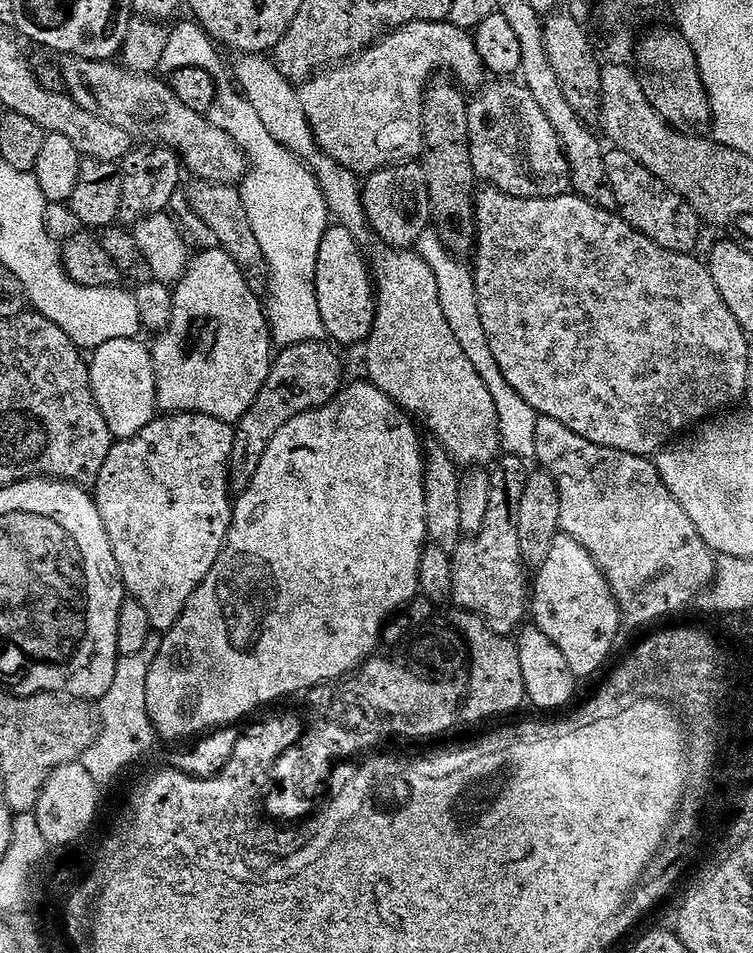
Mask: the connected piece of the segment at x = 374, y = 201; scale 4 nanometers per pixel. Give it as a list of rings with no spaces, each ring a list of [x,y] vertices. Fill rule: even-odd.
[[[416,162],[394,164],[390,168],[380,168],[377,172],[367,173],[360,189],[360,207],[366,224],[376,231],[380,240],[385,240],[387,247],[392,250],[408,250],[420,239],[423,232],[430,228],[430,196],[428,194],[428,173]]]

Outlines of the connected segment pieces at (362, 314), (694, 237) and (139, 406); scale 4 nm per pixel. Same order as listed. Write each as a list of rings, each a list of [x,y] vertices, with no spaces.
[[[339,226],[329,227],[318,250],[316,268],[316,300],[320,308],[323,331],[329,332],[340,344],[360,344],[367,341],[376,317],[374,276],[366,260],[356,249],[351,231]]]
[[[619,150],[605,151],[604,175],[616,199],[615,211],[635,232],[640,232],[650,242],[654,242],[667,252],[692,254],[697,250],[696,243],[700,240],[702,221],[688,207],[683,196],[667,188],[664,183],[646,166],[642,166],[630,154]]]
[[[139,339],[115,340],[106,342],[101,348],[95,349],[93,360],[90,360],[90,383],[92,396],[96,400],[96,407],[104,416],[109,430],[116,440],[128,440],[137,436],[151,420],[157,419],[158,401],[156,398],[156,369],[154,356],[144,344],[139,344]]]

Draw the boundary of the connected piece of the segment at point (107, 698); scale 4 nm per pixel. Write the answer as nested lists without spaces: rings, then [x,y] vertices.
[[[153,632],[148,636],[139,654],[121,657],[116,663],[115,674],[106,695],[91,707],[90,720],[91,723],[93,720],[98,724],[98,730],[85,745],[80,763],[94,783],[103,784],[110,781],[126,766],[140,759],[153,742],[156,742],[154,727],[146,710],[146,678],[154,659],[158,656],[162,640],[163,637],[159,633]]]

